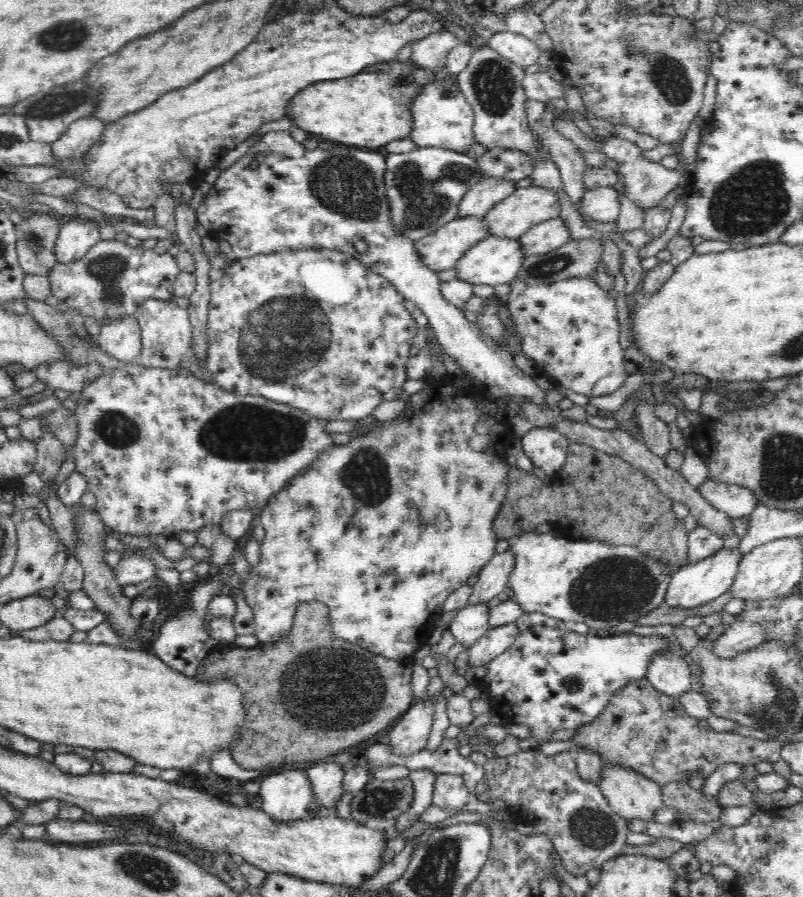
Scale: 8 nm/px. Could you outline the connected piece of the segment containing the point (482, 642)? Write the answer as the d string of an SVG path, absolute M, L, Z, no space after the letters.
M516 623L490 627L474 644L468 648L468 660L471 666L484 666L499 654L506 652L518 636Z

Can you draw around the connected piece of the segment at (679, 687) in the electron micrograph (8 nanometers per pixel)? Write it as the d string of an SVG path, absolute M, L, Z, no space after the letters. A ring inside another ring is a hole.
M672 651L655 652L651 656L645 677L656 690L674 698L688 692L693 679L687 662L679 653Z

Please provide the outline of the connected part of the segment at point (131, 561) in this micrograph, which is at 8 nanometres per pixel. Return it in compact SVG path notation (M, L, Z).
M132 554L121 558L120 562L112 568L117 584L121 587L126 585L137 585L150 580L155 576L156 565L154 560L144 555Z

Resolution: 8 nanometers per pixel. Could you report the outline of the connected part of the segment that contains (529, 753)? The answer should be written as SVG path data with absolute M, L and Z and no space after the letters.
M536 748L520 751L510 756L495 756L484 764L487 789L477 796L480 801L501 800L514 823L532 824L539 833L550 837L554 849L563 860L566 871L576 876L584 876L588 870L601 866L610 859L618 857L625 847L628 834L627 820L617 815L608 804L599 785L580 777L573 750L546 756Z

